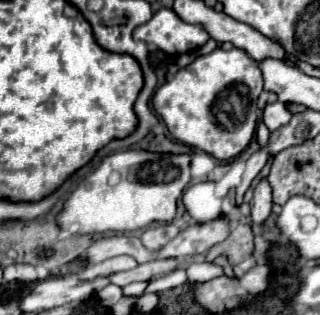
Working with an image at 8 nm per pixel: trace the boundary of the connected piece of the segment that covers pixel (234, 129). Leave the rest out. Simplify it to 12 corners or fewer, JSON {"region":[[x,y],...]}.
{"region":[[244,50],[178,70],[152,104],[218,160],[254,136],[264,78]]}

